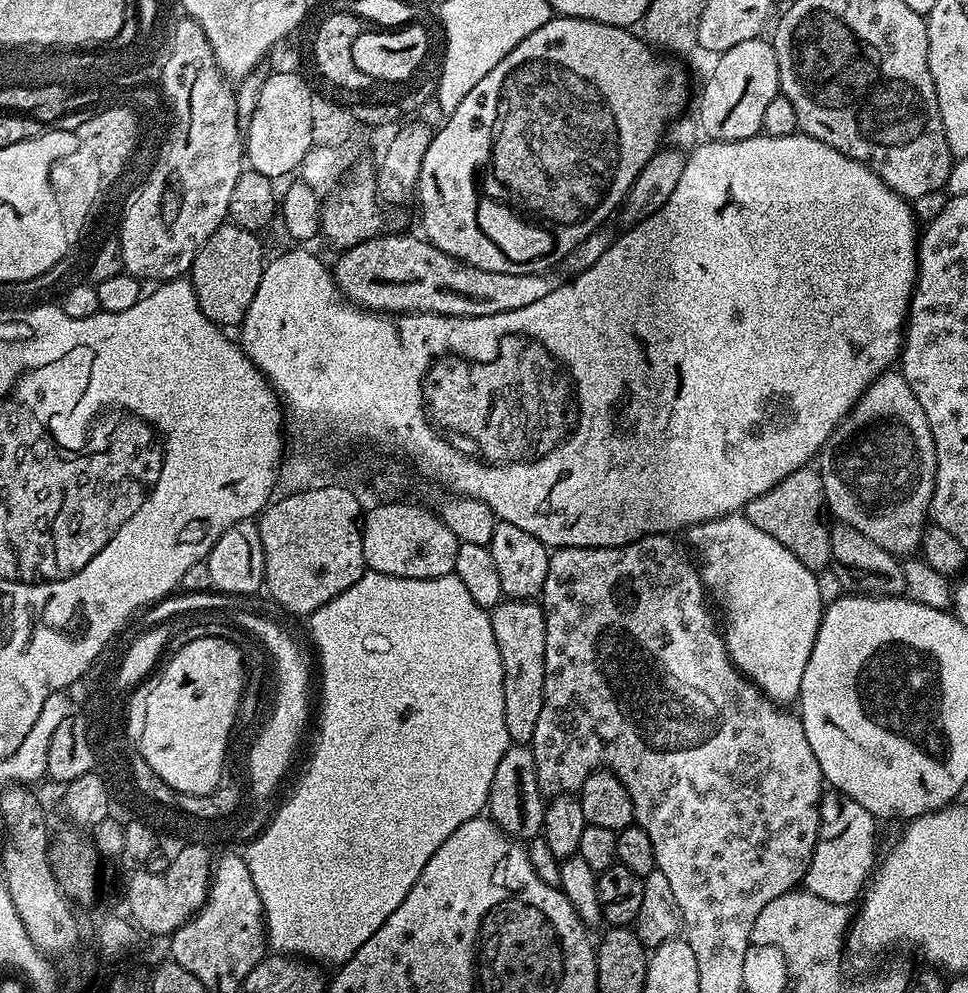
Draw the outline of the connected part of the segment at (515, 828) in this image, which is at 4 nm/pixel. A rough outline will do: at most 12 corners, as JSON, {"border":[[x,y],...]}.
{"border":[[502,754],[486,805],[508,837],[543,833],[546,797],[534,754]]}

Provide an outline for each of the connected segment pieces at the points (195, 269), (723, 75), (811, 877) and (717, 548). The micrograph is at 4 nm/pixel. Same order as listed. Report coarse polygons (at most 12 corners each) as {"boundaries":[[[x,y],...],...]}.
{"boundaries":[[[225,222],[198,250],[198,306],[243,321],[264,273],[257,233]],[[767,39],[715,57],[700,92],[698,128],[710,140],[761,135],[781,95]],[[845,792],[820,797],[803,891],[851,905],[878,863],[876,824]],[[742,514],[686,536],[728,657],[791,705],[826,607]]]}

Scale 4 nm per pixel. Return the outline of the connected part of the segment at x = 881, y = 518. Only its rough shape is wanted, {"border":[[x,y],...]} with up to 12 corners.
{"border":[[883,372],[818,453],[824,502],[897,558],[919,549],[936,447]]}

